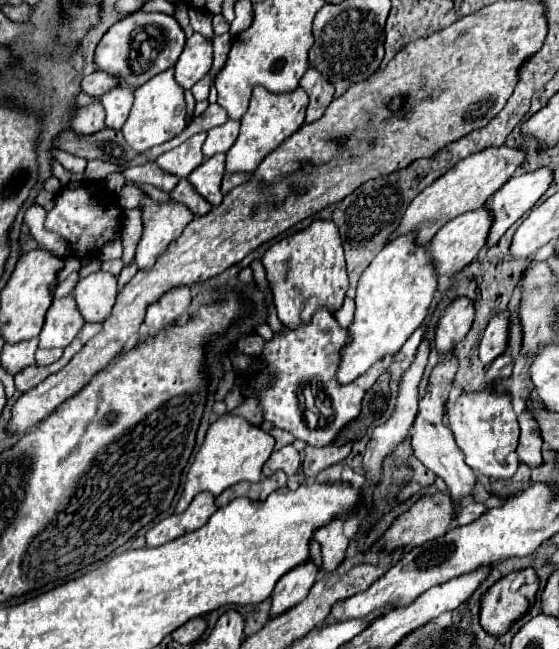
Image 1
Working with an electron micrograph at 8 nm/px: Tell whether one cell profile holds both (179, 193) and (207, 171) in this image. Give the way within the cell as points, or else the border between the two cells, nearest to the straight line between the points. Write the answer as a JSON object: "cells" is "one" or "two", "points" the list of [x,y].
{"cells":"two","points":[[188,177],[188,180],[192,183],[192,186],[194,186],[194,188],[208,202],[210,202],[210,204],[213,207]]}

